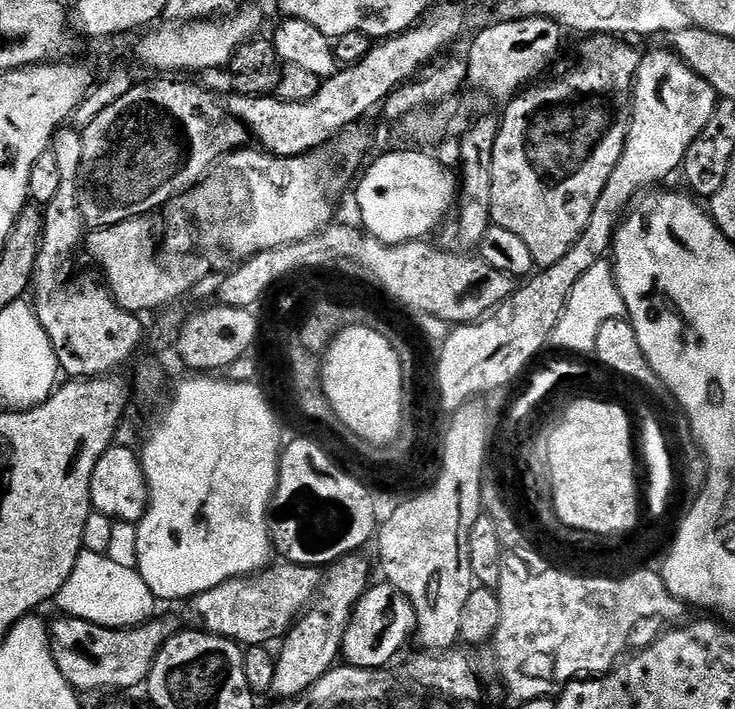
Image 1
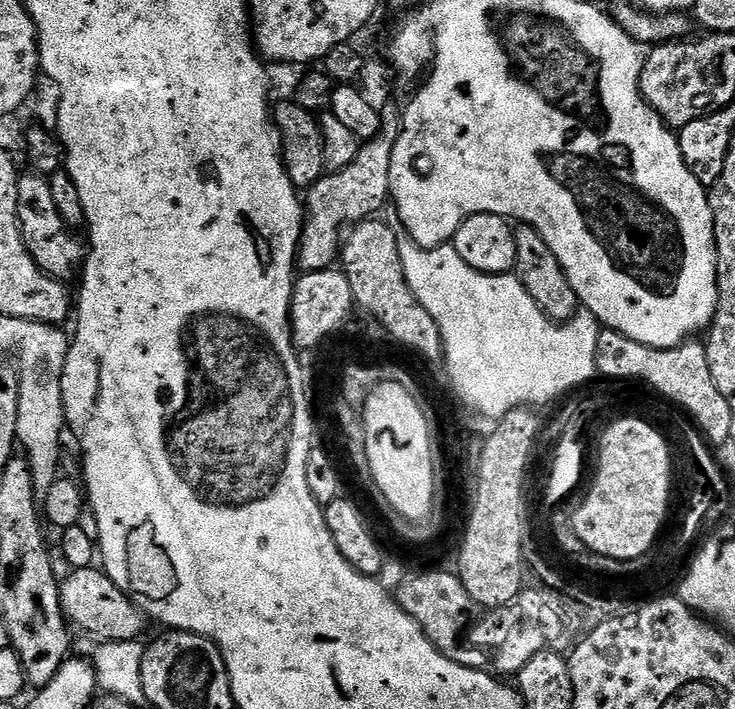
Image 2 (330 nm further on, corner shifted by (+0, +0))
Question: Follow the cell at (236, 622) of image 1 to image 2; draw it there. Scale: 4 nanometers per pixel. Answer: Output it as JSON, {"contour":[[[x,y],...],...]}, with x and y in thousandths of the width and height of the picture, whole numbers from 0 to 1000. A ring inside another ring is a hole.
{"contour":[[[135,800],[106,801],[86,814],[82,827],[82,853],[87,873],[105,893],[127,897],[127,904],[190,903],[195,898],[199,870],[182,849]]]}

